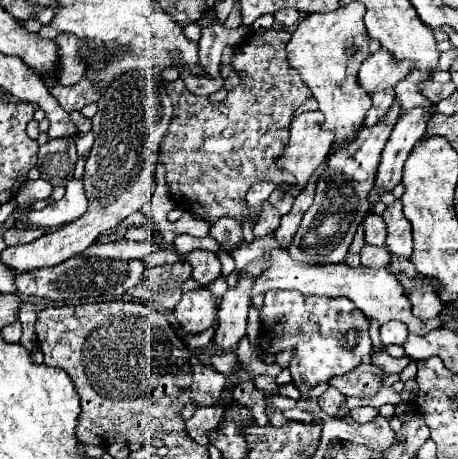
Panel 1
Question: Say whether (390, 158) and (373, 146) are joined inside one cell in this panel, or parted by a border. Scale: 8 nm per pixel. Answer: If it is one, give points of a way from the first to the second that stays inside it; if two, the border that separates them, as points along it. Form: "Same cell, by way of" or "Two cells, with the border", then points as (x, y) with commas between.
Two cells, with the border (371, 205), (368, 202), (368, 198), (376, 183), (381, 153), (383, 153), (383, 149), (402, 113)

